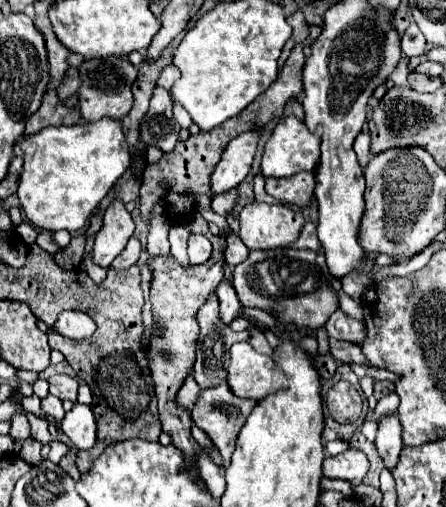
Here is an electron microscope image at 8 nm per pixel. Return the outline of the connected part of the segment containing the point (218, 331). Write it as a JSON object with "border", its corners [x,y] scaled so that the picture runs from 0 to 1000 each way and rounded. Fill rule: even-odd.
{"border":[[[471,578],[466,590],[457,594],[457,602],[444,609],[439,617],[439,633],[448,641],[448,673],[444,673],[444,692],[439,692],[439,720],[435,720],[435,744],[439,744],[439,755],[453,763],[453,767],[466,767],[466,759],[484,759],[484,751],[502,751],[507,744],[507,724],[511,724],[511,704],[516,704],[516,684],[529,677],[529,673],[556,673],[578,696],[592,696],[592,700],[605,700],[610,688],[592,665],[587,653],[543,653],[543,657],[525,657],[516,645],[507,641],[493,641],[493,629],[489,629],[489,586],[484,578]]]}

